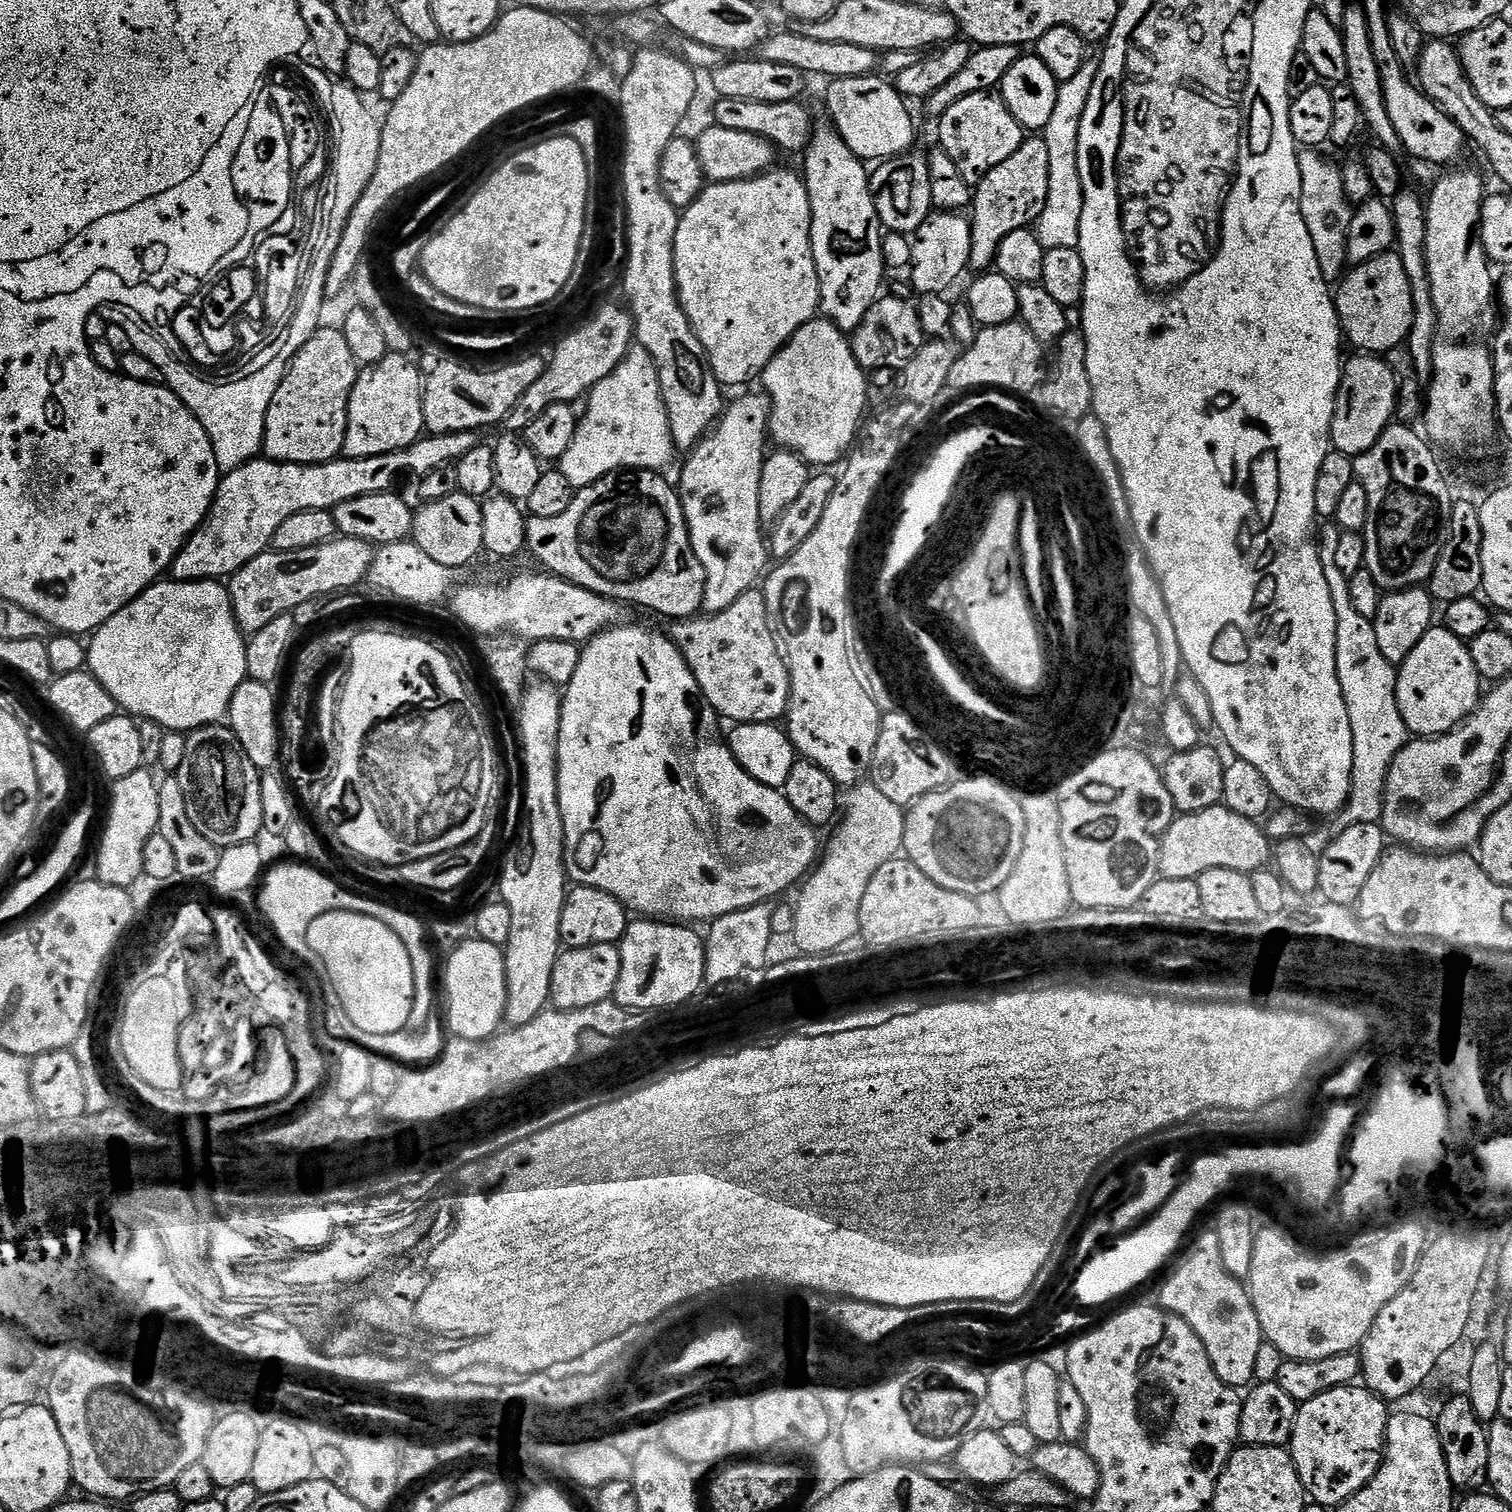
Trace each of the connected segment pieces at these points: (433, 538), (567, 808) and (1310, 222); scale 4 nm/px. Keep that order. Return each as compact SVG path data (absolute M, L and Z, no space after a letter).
M457 490L438 502L424 504L412 522L414 542L425 554L430 554L438 566L463 570L476 555L484 552L482 542L482 504L477 497Z
M628 623L607 628L583 645L578 668L562 692L556 777L558 802L564 823L564 871L568 873L569 881L573 885L581 884L606 890L606 894L622 901L629 913L640 918L655 918L661 922L711 922L719 916L755 904L775 901L780 898L775 896L782 895L791 884L799 885L817 863L818 853L822 848L822 844L816 841L817 829L806 823L798 810L794 810L794 806L790 806L781 789L758 783L754 777L746 774L746 770L740 768L722 732L720 736L721 721L702 694L694 674L688 669L680 647L665 633L663 636L662 633L651 632L640 624Z
M1304 150L1299 153L1302 174L1302 198L1300 209L1314 241L1314 254L1318 254L1318 266L1322 266L1324 279L1336 282L1345 275L1348 264L1348 231L1352 221L1353 205L1348 203L1344 189L1341 165L1331 164L1319 151Z

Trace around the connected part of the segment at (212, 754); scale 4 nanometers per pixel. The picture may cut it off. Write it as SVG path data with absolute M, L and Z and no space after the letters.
M223 723L198 728L187 733L187 738L186 758L182 758L178 779L186 797L186 810L190 810L190 818L194 818L194 826L198 826L201 834L222 850L253 843L256 835L264 832L261 769L246 758L242 742L238 742L231 727Z

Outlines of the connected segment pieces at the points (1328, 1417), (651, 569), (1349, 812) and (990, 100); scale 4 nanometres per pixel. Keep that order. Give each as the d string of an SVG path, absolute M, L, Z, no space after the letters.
M1363 1386L1326 1390L1326 1394L1318 1394L1318 1398L1310 1398L1310 1402L1297 1407L1292 1439L1288 1441L1286 1447L1288 1453L1292 1455L1301 1489L1307 1495L1308 1492L1312 1495L1309 1496L1311 1503L1320 1504L1326 1510L1336 1510L1362 1486L1368 1484L1370 1478L1380 1468L1384 1451L1384 1430L1388 1425L1389 1415L1389 1405L1375 1392L1369 1392Z
M633 468L631 470L621 470L612 472L604 476L598 482L594 482L588 488L579 489L576 497L570 502L570 507L558 514L558 518L538 518L537 516L527 517L526 538L528 539L526 548L532 556L541 564L545 573L553 576L560 576L563 580L569 580L571 584L582 586L599 596L606 596L609 600L617 601L625 606L631 604L641 604L644 608L649 608L652 612L657 612L660 616L672 616L671 618L692 618L697 615L704 607L704 583L706 574L702 570L702 562L692 549L690 534L688 533L687 520L683 514L683 506L680 504L680 493L670 481L656 470L646 468Z
M1326 522L1316 534L1322 570L1326 574L1326 586L1330 586L1330 598L1334 601L1336 677L1338 682L1342 682L1342 698L1346 698L1350 730L1354 730L1352 789L1344 809L1327 821L1329 837L1346 834L1350 826L1380 824L1390 766L1397 754L1410 743L1410 733L1396 697L1397 665L1386 662L1378 647L1378 634L1374 634L1372 621L1362 618L1362 614L1354 610L1348 577L1342 574L1342 570L1338 570L1337 547L1341 531L1334 522Z
M999 91L966 94L944 116L939 117L940 132L944 135L942 147L946 154L958 166L958 174L967 184L976 186L980 180L986 178L990 170L1010 158L1026 139L1026 130L1010 114L1006 102L1000 97Z

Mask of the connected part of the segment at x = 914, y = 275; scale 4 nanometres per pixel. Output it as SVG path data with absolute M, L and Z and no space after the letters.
M937 212L918 226L912 244L912 269L908 276L912 279L912 288L920 292L921 297L945 295L947 288L956 284L963 272L969 271L971 246L971 219L959 212Z

